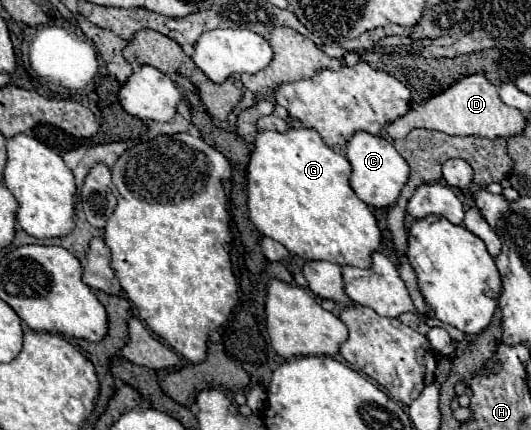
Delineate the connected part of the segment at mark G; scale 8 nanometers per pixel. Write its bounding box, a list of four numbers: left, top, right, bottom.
[247,129,381,267]

